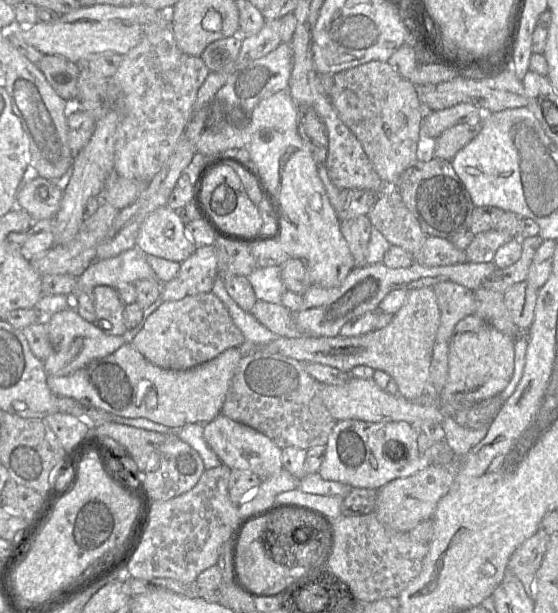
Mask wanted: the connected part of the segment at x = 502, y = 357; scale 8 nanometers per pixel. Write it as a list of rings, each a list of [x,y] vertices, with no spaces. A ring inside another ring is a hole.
[[[477,315],[460,320],[452,333],[448,354],[448,379],[440,397],[459,403],[477,403],[500,394],[514,370],[515,338],[497,330]]]

